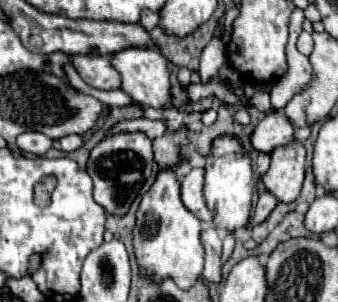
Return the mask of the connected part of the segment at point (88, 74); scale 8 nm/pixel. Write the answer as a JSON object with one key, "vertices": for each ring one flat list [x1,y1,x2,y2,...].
{"vertices":[[73,56,73,66,79,76,93,88,115,90,121,88,121,76,107,56]]}

